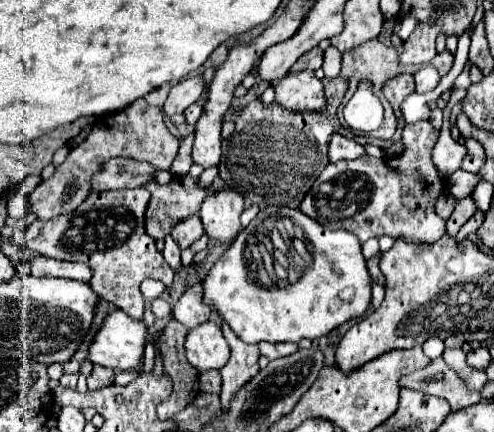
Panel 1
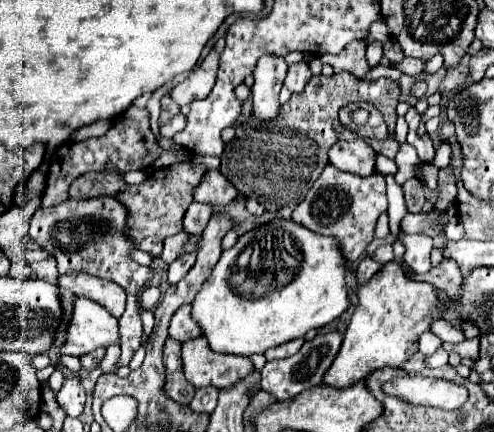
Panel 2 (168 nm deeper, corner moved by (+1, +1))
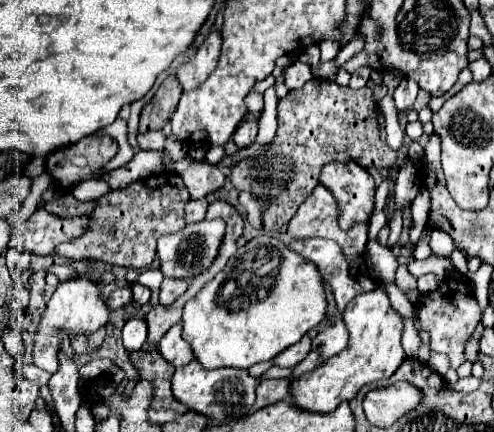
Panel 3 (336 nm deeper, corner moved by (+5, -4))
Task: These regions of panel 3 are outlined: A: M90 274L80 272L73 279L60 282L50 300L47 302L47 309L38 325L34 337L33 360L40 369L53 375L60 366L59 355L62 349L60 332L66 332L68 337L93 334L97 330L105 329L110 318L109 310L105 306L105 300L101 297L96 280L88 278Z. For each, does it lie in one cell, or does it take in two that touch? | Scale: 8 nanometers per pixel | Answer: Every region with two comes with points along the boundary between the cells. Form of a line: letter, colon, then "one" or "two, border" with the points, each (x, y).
A: one

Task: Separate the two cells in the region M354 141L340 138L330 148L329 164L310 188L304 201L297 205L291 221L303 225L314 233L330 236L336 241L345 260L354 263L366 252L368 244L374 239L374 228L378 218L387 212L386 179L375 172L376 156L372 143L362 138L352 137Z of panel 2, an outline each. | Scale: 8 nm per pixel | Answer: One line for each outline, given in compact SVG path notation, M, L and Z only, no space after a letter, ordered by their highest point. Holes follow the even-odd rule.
M355 136L352 138L354 141L344 141L344 138L340 138L330 148L329 164L346 173L368 177L375 172L377 153L370 141Z
M328 164L310 188L304 201L292 212L291 221L314 233L336 239L345 260L354 263L373 241L378 218L387 212L386 191L386 179L378 172L362 178Z

